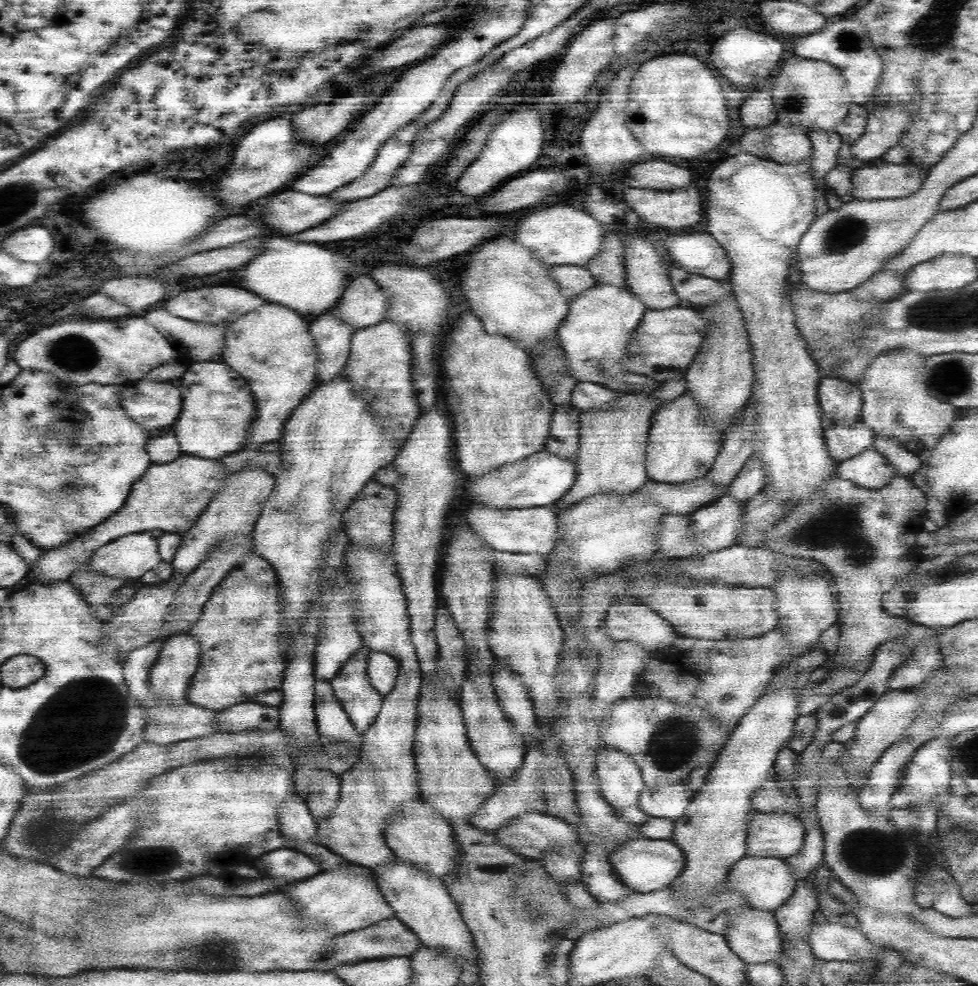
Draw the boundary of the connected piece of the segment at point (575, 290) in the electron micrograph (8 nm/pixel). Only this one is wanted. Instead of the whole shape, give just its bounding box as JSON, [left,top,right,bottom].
[552,266,598,302]

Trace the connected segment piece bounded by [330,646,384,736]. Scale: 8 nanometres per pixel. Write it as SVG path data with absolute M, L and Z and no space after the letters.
M364 646L344 664L340 674L330 682L336 700L340 700L342 708L348 712L348 718L356 726L360 736L366 734L376 722L384 700L384 696L372 686L368 678L370 654L372 650Z

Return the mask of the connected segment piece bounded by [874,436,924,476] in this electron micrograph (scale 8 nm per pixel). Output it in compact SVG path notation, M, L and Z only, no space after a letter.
M876 436L874 448L888 460L888 464L894 468L896 476L912 476L914 472L918 472L924 466L920 456L914 456L912 452L908 452L902 446L902 442L896 442L894 438Z

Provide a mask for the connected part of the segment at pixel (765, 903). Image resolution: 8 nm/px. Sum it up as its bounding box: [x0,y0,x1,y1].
[726,856,796,912]

